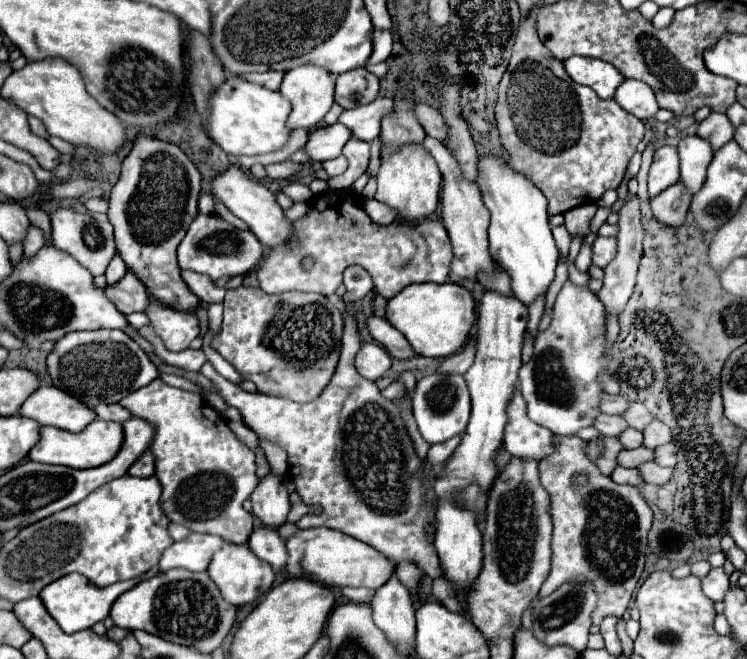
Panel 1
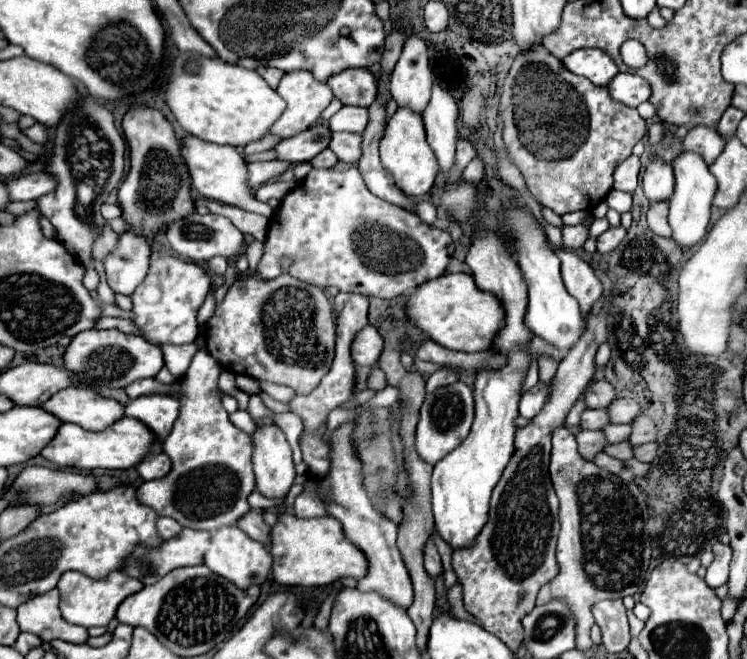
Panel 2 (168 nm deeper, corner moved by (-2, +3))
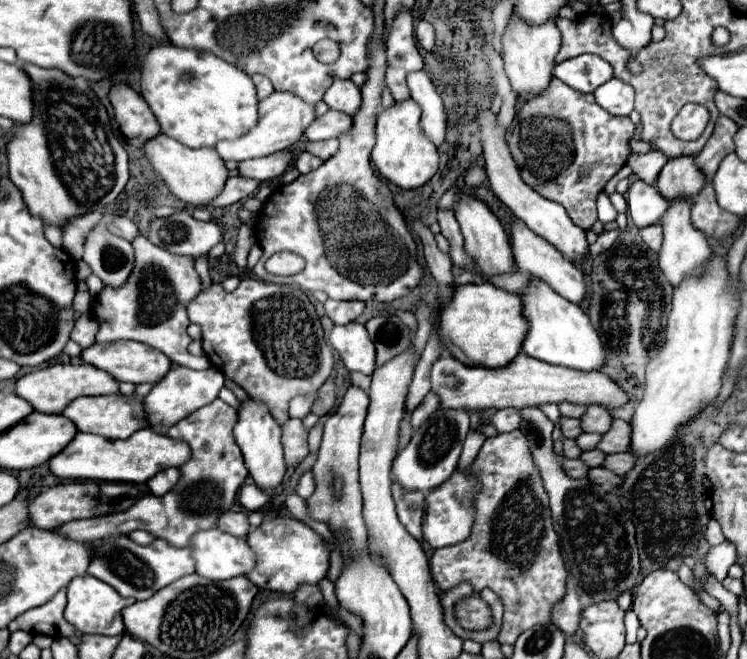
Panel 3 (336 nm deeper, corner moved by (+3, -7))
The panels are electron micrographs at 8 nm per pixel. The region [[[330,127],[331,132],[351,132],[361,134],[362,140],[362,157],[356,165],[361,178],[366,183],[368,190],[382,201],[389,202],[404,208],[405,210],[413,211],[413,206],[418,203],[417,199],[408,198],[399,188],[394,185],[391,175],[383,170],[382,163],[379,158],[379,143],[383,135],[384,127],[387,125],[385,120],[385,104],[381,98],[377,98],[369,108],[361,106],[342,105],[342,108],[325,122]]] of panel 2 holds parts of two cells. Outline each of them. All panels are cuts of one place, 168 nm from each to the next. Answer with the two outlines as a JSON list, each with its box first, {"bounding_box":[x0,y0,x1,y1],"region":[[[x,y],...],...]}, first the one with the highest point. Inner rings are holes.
[{"bounding_box":[356,98,418,211],"region":[[[377,98],[369,106],[370,122],[366,131],[361,135],[362,157],[356,165],[361,178],[366,183],[368,190],[382,201],[389,202],[413,211],[413,206],[418,203],[417,199],[408,198],[399,188],[394,185],[391,175],[383,170],[379,158],[379,143],[383,135],[385,120],[385,104],[381,98]]]},{"bounding_box":[325,105,369,135],"region":[[[342,105],[342,108],[325,123],[330,127],[331,132],[351,132],[362,135],[369,122],[369,108]]]}]

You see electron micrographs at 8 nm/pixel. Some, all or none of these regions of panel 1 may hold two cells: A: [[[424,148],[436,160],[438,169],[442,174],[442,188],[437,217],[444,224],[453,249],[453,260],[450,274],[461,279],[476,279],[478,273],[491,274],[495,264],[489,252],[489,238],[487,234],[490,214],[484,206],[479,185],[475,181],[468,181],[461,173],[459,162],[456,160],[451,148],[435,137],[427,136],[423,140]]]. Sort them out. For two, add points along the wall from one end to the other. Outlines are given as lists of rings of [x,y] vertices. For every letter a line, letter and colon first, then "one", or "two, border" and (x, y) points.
A: one

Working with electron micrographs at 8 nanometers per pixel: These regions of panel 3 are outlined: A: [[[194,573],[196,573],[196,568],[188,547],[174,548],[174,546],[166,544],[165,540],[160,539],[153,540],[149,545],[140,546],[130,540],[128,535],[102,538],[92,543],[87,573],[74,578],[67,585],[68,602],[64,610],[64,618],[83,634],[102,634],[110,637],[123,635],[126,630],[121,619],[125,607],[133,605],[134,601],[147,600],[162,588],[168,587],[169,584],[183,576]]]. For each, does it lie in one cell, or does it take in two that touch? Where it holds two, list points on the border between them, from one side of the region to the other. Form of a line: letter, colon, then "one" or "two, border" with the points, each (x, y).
A: two, border (87, 573), (106, 582), (121, 595), (134, 600)

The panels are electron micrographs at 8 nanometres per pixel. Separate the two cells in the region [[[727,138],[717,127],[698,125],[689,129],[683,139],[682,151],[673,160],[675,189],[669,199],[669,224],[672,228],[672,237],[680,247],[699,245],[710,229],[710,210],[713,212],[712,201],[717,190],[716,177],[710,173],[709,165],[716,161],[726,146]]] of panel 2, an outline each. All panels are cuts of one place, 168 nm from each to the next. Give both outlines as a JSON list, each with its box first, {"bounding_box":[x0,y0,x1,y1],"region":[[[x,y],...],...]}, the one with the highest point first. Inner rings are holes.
[{"bounding_box":[682,125,727,165],"region":[[[698,125],[689,129],[683,139],[682,151],[694,151],[701,154],[704,161],[711,165],[720,156],[726,146],[727,138],[717,127]]]},{"bounding_box":[668,151,717,247],"region":[[[681,151],[671,163],[675,176],[675,189],[669,199],[668,220],[673,231],[671,238],[680,247],[698,246],[705,239],[713,222],[713,218],[710,220],[710,210],[713,212],[712,201],[717,190],[717,180],[710,173],[708,163],[697,152]]]}]

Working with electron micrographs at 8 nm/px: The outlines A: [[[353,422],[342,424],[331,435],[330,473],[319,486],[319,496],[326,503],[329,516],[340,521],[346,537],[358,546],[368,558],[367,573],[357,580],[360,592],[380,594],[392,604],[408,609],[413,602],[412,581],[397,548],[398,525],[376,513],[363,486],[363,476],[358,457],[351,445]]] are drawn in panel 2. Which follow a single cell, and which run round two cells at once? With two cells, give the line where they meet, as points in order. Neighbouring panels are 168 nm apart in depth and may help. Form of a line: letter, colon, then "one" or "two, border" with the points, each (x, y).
A: one

